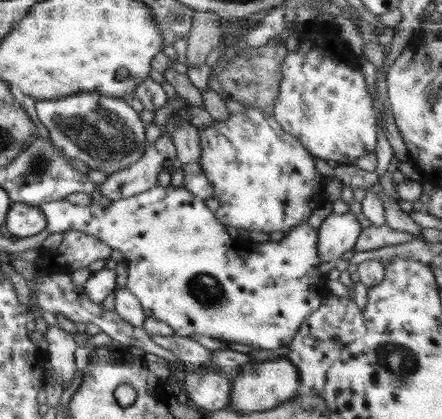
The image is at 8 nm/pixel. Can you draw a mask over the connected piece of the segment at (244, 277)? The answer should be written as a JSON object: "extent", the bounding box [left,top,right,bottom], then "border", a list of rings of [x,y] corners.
{"extent":[39,186,330,350],"border":[[[155,186],[136,196],[112,201],[108,208],[103,208],[100,204],[96,205],[75,205],[69,203],[66,199],[53,200],[53,202],[45,202],[39,207],[46,218],[46,230],[49,233],[61,232],[68,230],[79,230],[85,234],[93,234],[99,240],[102,240],[112,249],[119,250],[124,254],[124,262],[128,264],[128,275],[126,289],[132,292],[143,307],[144,313],[149,318],[155,318],[163,321],[173,327],[173,330],[179,336],[191,337],[191,334],[201,334],[201,336],[211,336],[211,338],[223,338],[229,342],[241,342],[247,344],[251,348],[259,348],[263,350],[277,350],[281,346],[287,346],[291,342],[298,328],[303,321],[314,311],[319,308],[323,296],[330,294],[330,289],[326,284],[325,275],[319,271],[320,258],[318,258],[318,234],[307,222],[299,222],[297,226],[291,230],[285,231],[286,235],[281,241],[272,242],[268,239],[263,242],[255,243],[249,241],[249,248],[241,248],[241,244],[233,244],[229,250],[229,233],[226,227],[216,221],[214,212],[205,205],[203,199],[191,194],[183,186]]]}

